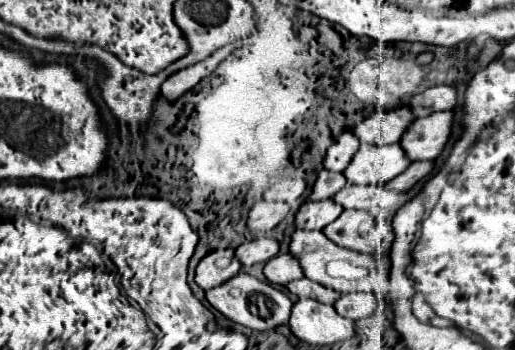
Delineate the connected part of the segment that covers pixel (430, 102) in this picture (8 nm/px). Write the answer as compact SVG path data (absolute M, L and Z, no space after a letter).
M433 86L411 98L409 106L417 118L429 116L437 110L453 110L457 104L457 90L453 86Z

